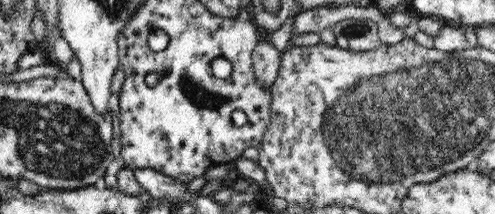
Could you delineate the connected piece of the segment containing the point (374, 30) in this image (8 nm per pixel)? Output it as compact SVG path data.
M346 19L331 27L335 34L336 47L354 51L371 51L382 43L378 24L369 19Z

